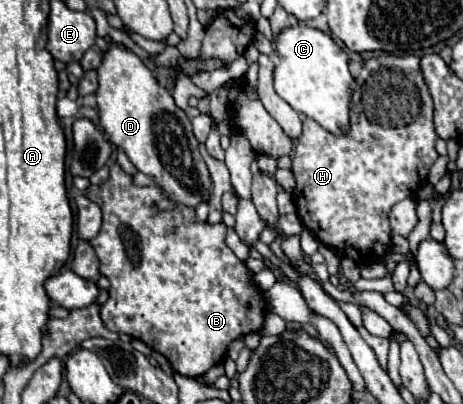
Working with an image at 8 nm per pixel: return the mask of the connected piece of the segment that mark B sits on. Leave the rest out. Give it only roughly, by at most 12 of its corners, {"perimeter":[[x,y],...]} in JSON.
{"perimeter":[[119,163],[85,197],[101,319],[201,377],[263,327],[227,247]]}

